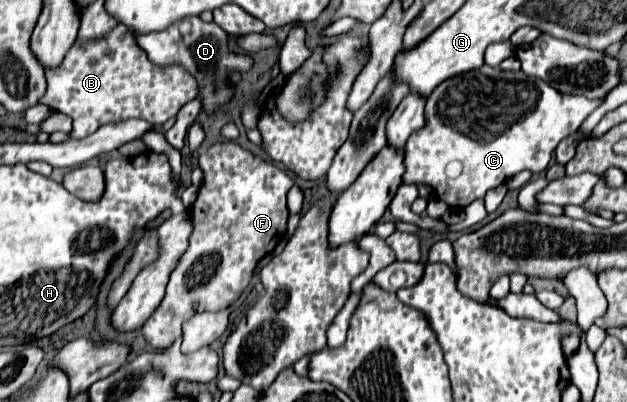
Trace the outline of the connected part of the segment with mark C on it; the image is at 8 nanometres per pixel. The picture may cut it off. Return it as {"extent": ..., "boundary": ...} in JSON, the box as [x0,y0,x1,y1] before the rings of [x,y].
{"extent":[404,64,602,210],"boundary":[[[484,64],[476,70],[454,76],[452,80],[446,80],[434,88],[434,92],[428,96],[424,112],[426,124],[418,130],[418,134],[412,132],[404,146],[404,182],[430,184],[436,198],[446,202],[450,210],[462,210],[522,170],[540,174],[548,166],[558,142],[576,132],[600,102],[602,100],[588,100],[584,96],[556,92],[544,80],[530,78],[522,70],[504,72]]]}

